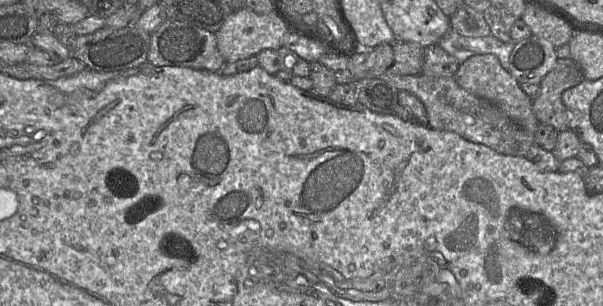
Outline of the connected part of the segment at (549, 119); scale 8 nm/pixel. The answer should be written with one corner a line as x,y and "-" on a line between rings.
557,59
555,66
541,80
540,94
532,101
532,109
539,123
553,127
557,132
569,129
569,114
561,95
584,79
579,66
571,59

